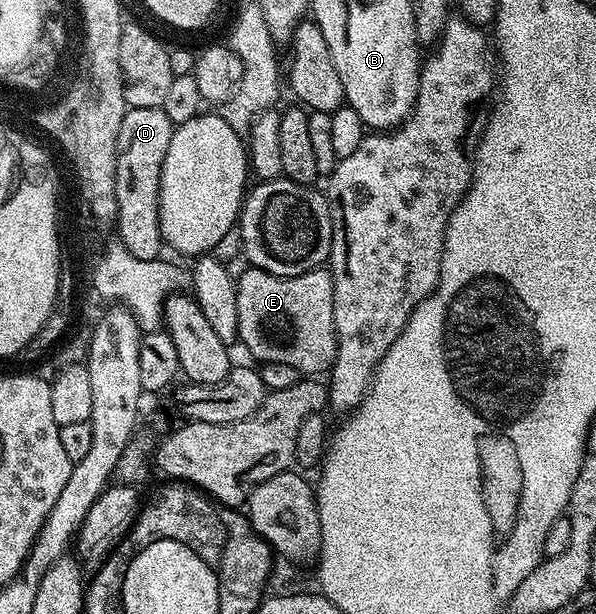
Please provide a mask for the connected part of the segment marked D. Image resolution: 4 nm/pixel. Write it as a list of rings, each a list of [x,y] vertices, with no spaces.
[[[163,107],[129,108],[122,119],[122,127],[118,127],[118,147],[116,148],[116,174],[114,175],[114,187],[118,199],[118,211],[116,212],[115,232],[118,240],[125,245],[130,255],[137,259],[154,260],[161,256],[160,249],[165,248],[164,236],[160,230],[160,176],[162,175],[162,159],[166,159],[166,150],[170,147],[173,123],[166,115]]]

